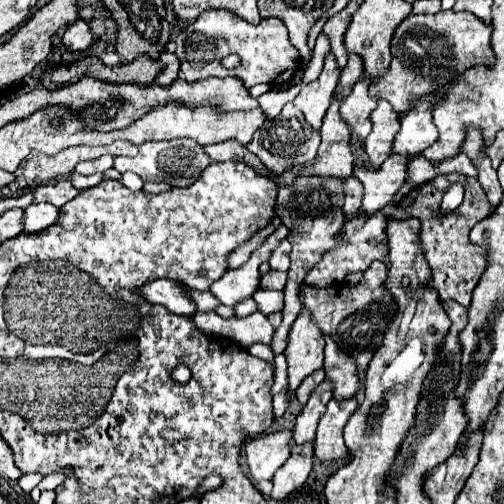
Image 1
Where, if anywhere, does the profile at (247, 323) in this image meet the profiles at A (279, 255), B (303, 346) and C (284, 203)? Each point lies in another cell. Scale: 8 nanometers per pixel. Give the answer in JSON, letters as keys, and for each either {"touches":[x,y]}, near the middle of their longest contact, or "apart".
{"A":"apart","B":"apart","C":{"touches":[271,336]}}

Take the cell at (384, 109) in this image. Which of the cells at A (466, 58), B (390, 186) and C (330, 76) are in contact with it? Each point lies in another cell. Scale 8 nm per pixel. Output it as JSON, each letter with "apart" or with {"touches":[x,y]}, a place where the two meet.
{"A":{"touches":[390,104]},"B":{"touches":[380,165]},"C":"apart"}

